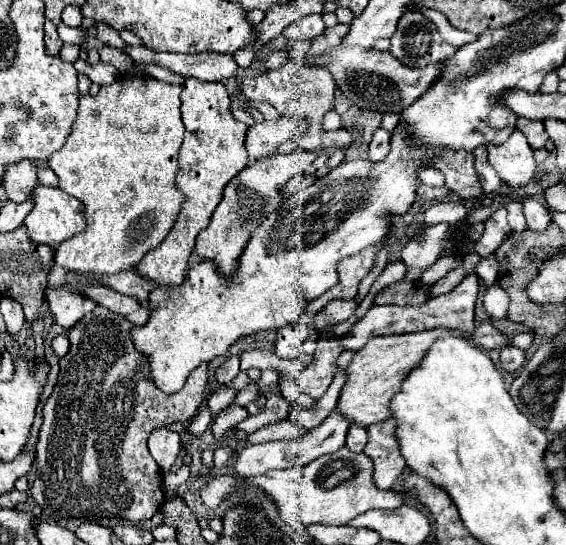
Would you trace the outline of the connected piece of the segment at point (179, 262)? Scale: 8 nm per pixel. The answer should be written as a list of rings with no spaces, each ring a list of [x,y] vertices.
[[[187,78],[187,82],[183,84],[181,118],[185,124],[185,140],[179,152],[179,172],[175,186],[183,192],[185,202],[181,204],[181,212],[165,240],[157,248],[147,252],[147,256],[143,256],[143,260],[137,264],[139,274],[155,280],[159,286],[173,286],[183,282],[187,260],[195,246],[197,234],[211,222],[211,216],[223,196],[223,188],[247,166],[247,126],[233,120],[229,102],[229,94],[219,82]]]

